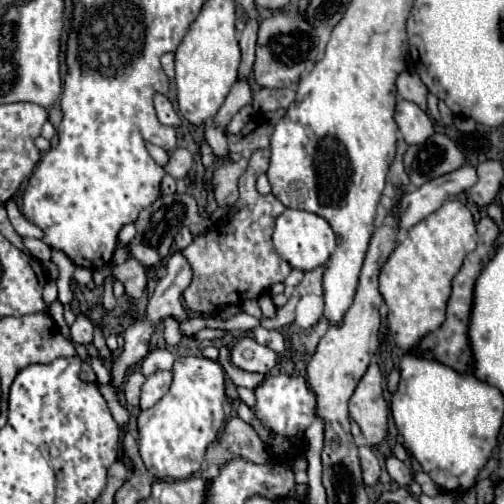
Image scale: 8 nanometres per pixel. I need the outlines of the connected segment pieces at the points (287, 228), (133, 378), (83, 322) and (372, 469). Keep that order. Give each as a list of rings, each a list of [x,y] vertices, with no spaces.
[[[284,210],[276,220],[272,240],[278,256],[284,258],[292,268],[298,268],[302,272],[324,266],[336,248],[336,234],[330,224],[322,216],[306,210]]]
[[[132,372],[128,374],[126,382],[124,382],[124,398],[130,406],[138,406],[140,400],[140,388],[144,384],[144,374],[142,372]]]
[[[78,316],[76,322],[70,326],[70,334],[76,344],[90,344],[92,332],[94,332],[94,326],[92,326],[90,318],[86,318],[86,316]]]
[[[364,446],[360,448],[360,466],[362,466],[362,476],[364,476],[364,482],[366,484],[376,484],[378,478],[380,478],[380,462],[378,458],[374,456],[374,452]]]

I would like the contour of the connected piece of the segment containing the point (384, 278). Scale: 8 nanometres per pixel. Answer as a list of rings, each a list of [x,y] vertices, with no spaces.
[[[448,200],[434,214],[418,222],[408,232],[408,240],[402,240],[396,246],[396,250],[390,254],[390,258],[386,260],[380,272],[380,294],[384,296],[388,306],[390,334],[402,350],[406,352],[414,350],[420,338],[424,338],[428,332],[438,330],[442,326],[446,318],[446,304],[452,292],[452,278],[458,274],[464,256],[476,248],[476,242],[478,242],[478,234],[476,234],[476,226],[470,210],[460,200]]]

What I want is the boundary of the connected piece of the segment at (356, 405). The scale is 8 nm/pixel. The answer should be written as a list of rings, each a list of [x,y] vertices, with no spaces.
[[[372,362],[350,398],[350,418],[362,428],[370,446],[378,446],[388,432],[388,406],[382,396],[382,374]]]

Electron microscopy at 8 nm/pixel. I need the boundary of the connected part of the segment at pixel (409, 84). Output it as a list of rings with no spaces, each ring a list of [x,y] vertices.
[[[402,72],[396,80],[398,86],[398,96],[404,100],[410,100],[414,104],[418,104],[422,110],[426,110],[426,96],[428,96],[428,88],[424,86],[424,82],[420,80],[420,76],[416,72]]]

